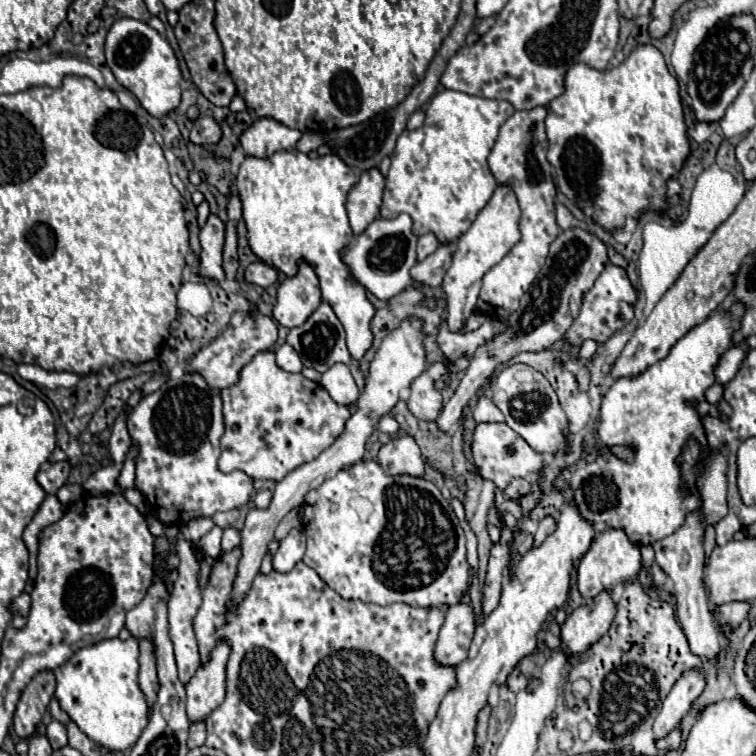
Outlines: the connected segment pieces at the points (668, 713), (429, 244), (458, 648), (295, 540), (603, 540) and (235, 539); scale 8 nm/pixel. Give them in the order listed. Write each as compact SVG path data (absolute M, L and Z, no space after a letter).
M690 668L688 672L684 672L684 676L680 676L680 680L676 680L676 684L672 686L672 690L668 692L662 704L660 714L654 720L656 738L664 738L670 730L676 728L676 724L682 720L686 710L690 710L692 702L698 698L704 686L706 678L698 668Z
M432 232L420 236L420 240L418 240L418 260L424 260L436 248L438 248L438 240L436 240L436 236L432 236Z
M458 602L448 608L446 622L440 628L440 636L436 642L436 660L444 666L456 666L466 660L468 644L472 642L472 632L476 630L472 606L466 602Z
M292 528L292 532L280 542L278 552L274 554L274 570L290 572L290 568L302 560L304 552L306 552L306 536L302 528Z
M608 528L600 532L600 536L596 536L594 544L590 546L590 550L582 556L578 564L578 590L584 598L588 596L594 598L598 592L612 590L616 584L638 576L640 568L642 568L642 558L640 558L638 546L632 544L622 530Z
M226 526L222 534L222 550L232 550L240 544L240 530L234 526Z

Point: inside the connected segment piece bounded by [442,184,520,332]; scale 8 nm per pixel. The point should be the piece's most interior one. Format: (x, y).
(495, 230)

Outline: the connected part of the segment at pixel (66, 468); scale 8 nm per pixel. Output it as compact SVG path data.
M68 460L48 464L48 466L44 466L44 468L38 472L38 476L36 476L36 478L38 478L38 484L40 484L48 494L56 494L56 490L66 484L70 469L71 465Z

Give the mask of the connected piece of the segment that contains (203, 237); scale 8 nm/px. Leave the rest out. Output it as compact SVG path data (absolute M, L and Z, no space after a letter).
M210 214L206 224L200 230L200 274L208 276L216 282L224 280L224 270L222 270L222 248L224 248L224 222L216 216Z

